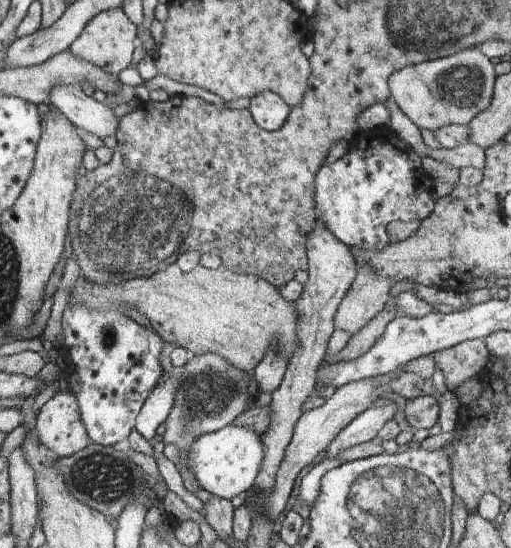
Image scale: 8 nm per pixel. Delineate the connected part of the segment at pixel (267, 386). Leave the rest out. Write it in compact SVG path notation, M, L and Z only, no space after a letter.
M269 351L251 372L255 377L258 391L271 394L279 387L285 374L286 361L281 351L275 351L275 353Z

